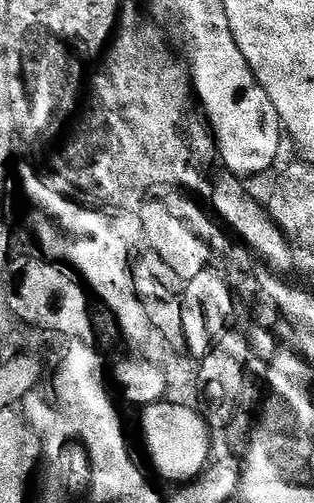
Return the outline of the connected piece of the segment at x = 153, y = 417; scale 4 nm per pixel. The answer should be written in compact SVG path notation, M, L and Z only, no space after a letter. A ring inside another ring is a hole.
M162 401L144 406L141 413L143 413L143 447L151 458L150 470L156 476L159 474L161 478L175 483L171 485L182 485L190 479L197 478L207 468L213 455L211 452L213 431L196 408Z

